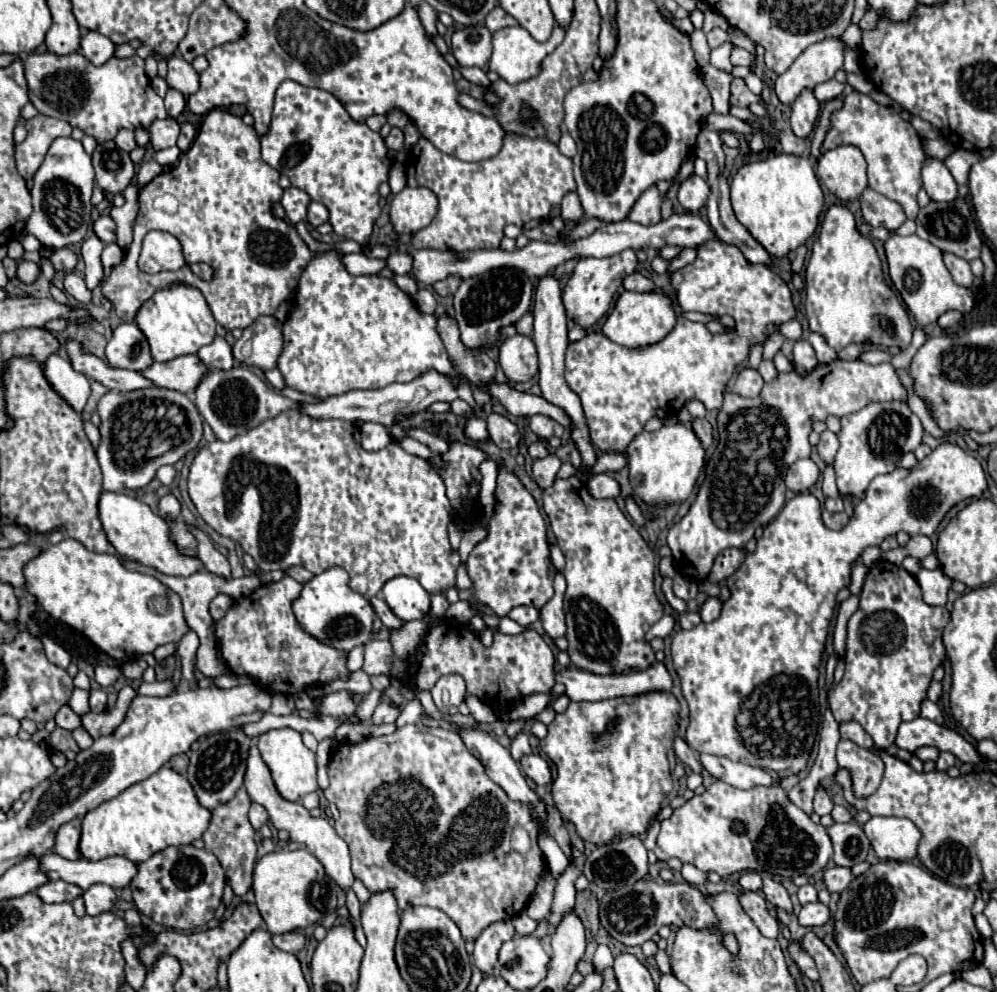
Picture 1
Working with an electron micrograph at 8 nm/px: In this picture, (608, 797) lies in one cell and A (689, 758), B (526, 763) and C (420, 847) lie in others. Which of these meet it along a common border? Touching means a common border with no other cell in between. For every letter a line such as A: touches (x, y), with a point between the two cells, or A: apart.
A: touches (673, 743)
B: touches (545, 757)
C: apart

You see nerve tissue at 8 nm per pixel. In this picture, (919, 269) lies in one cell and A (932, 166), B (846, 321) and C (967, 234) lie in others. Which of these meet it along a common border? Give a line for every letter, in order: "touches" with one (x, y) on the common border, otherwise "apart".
A: apart
B: touches (901, 299)
C: touches (929, 242)

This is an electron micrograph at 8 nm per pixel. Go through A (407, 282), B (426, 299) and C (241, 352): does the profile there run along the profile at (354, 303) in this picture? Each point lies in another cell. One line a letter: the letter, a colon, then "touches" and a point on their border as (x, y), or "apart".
A: touches (401, 289)
B: touches (419, 308)
C: touches (282, 346)

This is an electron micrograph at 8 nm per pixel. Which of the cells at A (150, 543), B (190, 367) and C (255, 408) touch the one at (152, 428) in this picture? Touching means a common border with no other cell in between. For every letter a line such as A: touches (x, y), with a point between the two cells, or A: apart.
A: touches (119, 491)
B: touches (173, 388)
C: touches (197, 407)

